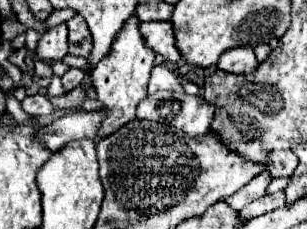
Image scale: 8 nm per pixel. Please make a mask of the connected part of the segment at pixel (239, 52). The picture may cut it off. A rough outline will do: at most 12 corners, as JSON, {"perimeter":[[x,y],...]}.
{"perimeter":[[251,47],[225,51],[217,67],[229,73],[257,69]]}

